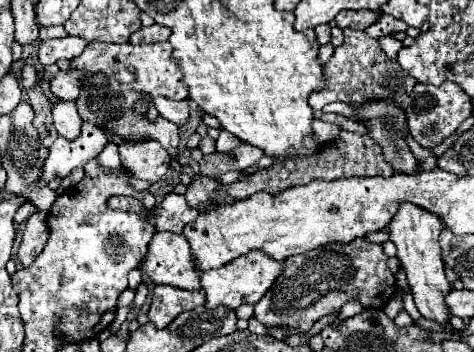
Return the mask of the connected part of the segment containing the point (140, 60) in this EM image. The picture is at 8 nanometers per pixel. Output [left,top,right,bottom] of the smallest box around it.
[50,42,188,100]

